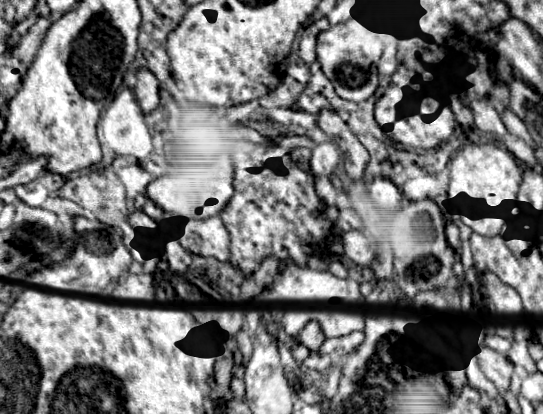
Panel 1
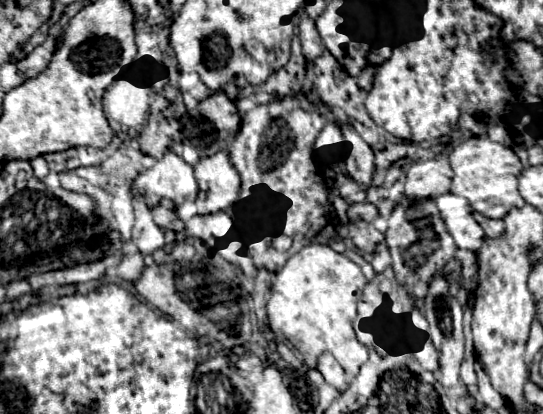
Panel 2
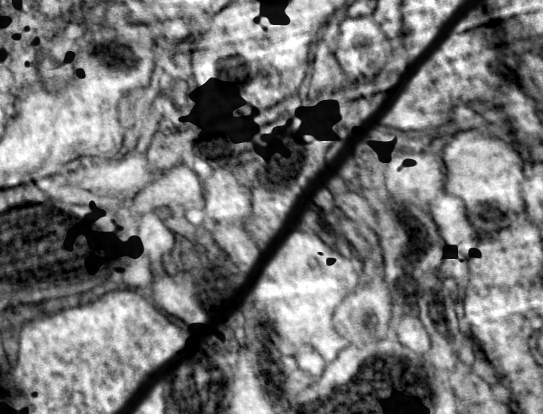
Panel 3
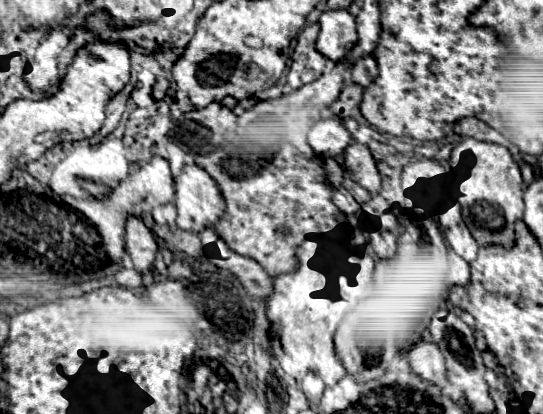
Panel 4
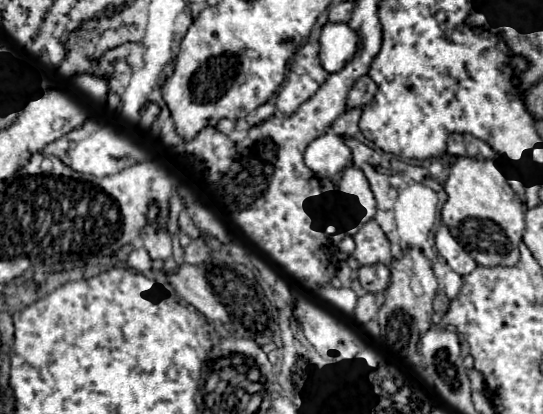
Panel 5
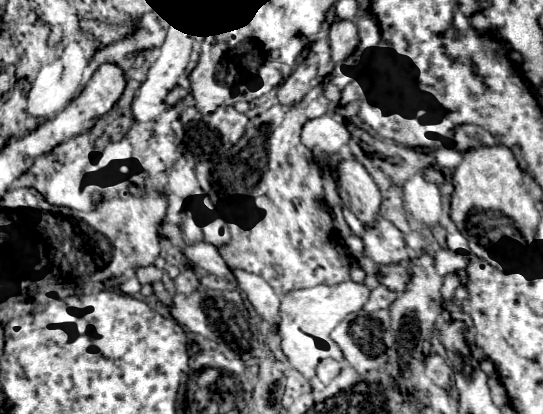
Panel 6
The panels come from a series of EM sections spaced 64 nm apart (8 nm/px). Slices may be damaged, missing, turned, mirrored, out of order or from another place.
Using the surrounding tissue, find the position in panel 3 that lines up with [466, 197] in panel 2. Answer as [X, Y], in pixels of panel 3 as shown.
[461, 196]

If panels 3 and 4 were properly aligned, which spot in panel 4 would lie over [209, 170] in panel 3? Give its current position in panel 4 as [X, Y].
[180, 154]

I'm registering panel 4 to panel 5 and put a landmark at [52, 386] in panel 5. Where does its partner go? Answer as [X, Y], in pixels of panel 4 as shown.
[44, 379]

